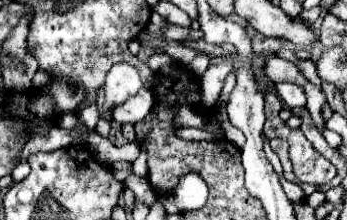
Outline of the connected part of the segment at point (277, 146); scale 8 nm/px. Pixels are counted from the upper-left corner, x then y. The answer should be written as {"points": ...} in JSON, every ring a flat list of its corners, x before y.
{"points":[[271,139,271,149,279,155,281,165,283,165,283,175,287,181,299,183,297,177,293,177,293,169,291,169,291,161,289,161,289,153,287,153,287,141,285,139]]}

